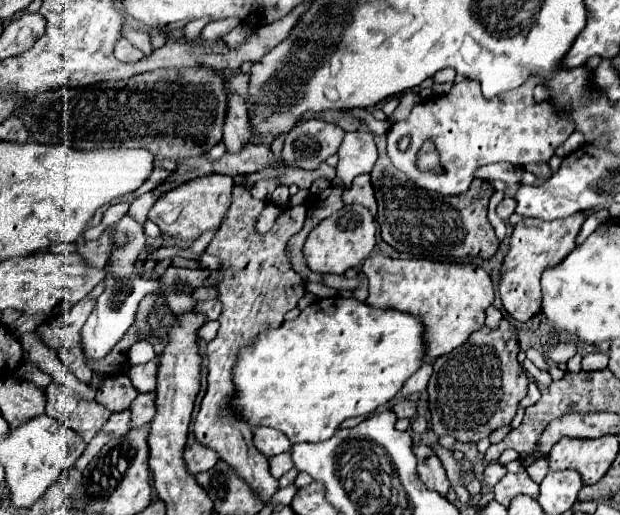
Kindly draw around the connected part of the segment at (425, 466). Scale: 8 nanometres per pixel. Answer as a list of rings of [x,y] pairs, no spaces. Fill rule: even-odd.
[[[413,445],[415,457],[417,457],[417,475],[425,483],[427,489],[437,491],[439,495],[447,497],[449,491],[449,481],[445,475],[445,469],[437,455],[427,447],[427,445]]]

